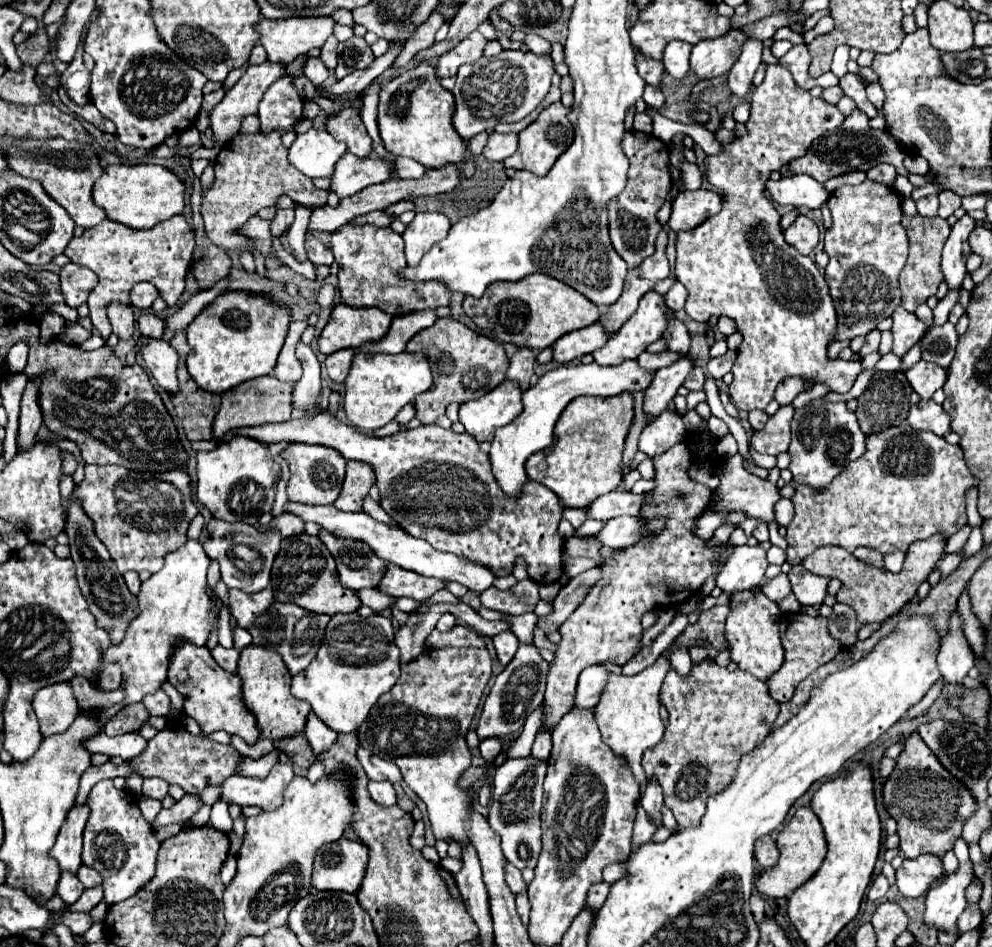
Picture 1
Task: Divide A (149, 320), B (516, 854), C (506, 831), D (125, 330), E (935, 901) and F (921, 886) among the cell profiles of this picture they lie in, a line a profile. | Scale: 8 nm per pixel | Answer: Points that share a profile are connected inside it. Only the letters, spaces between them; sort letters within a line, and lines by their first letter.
A
B C
D
E
F

